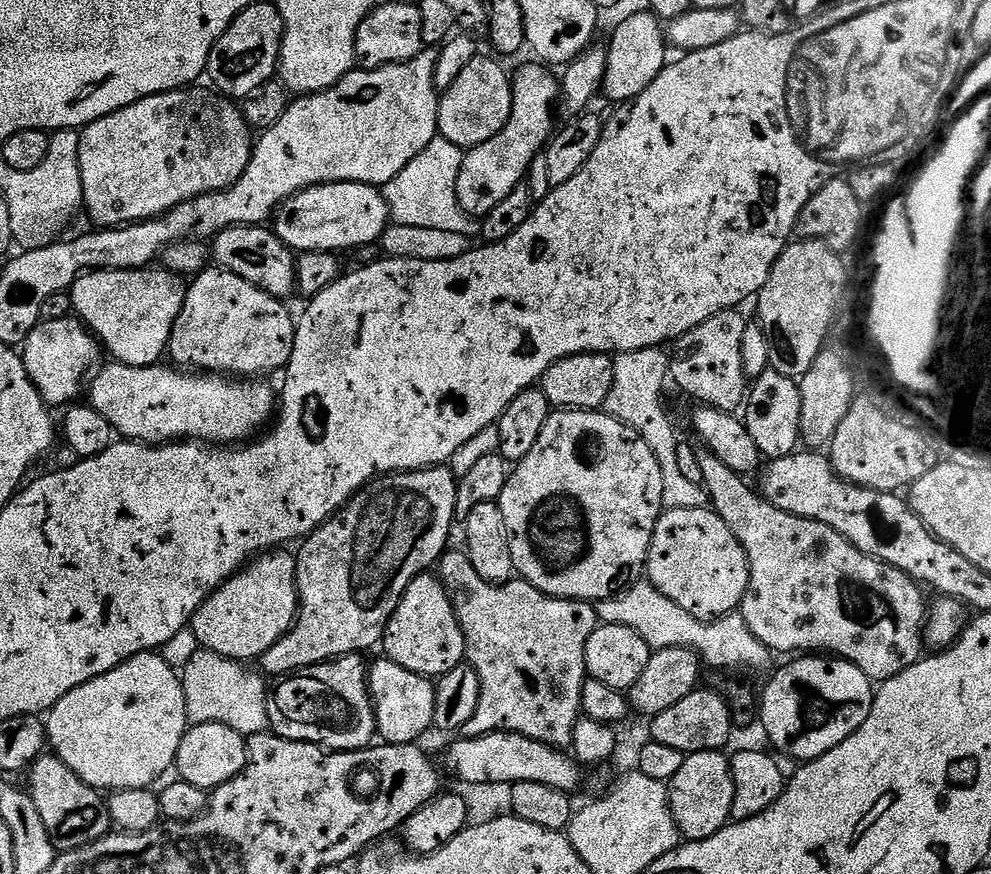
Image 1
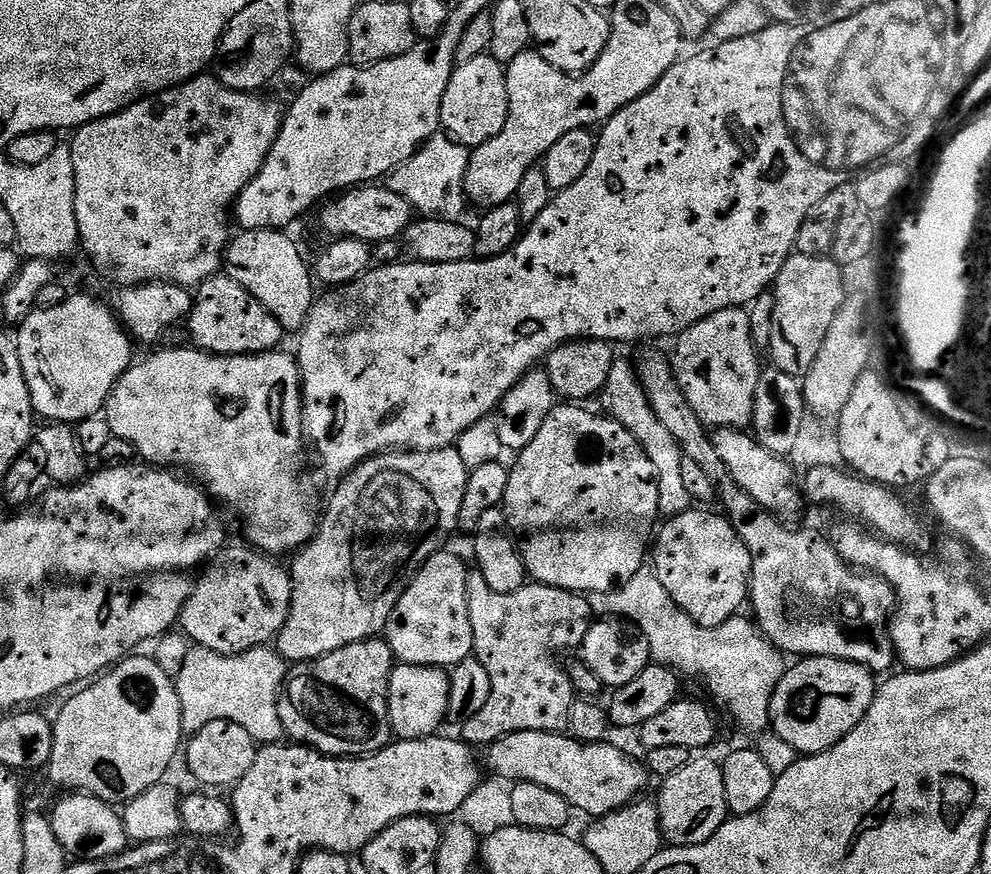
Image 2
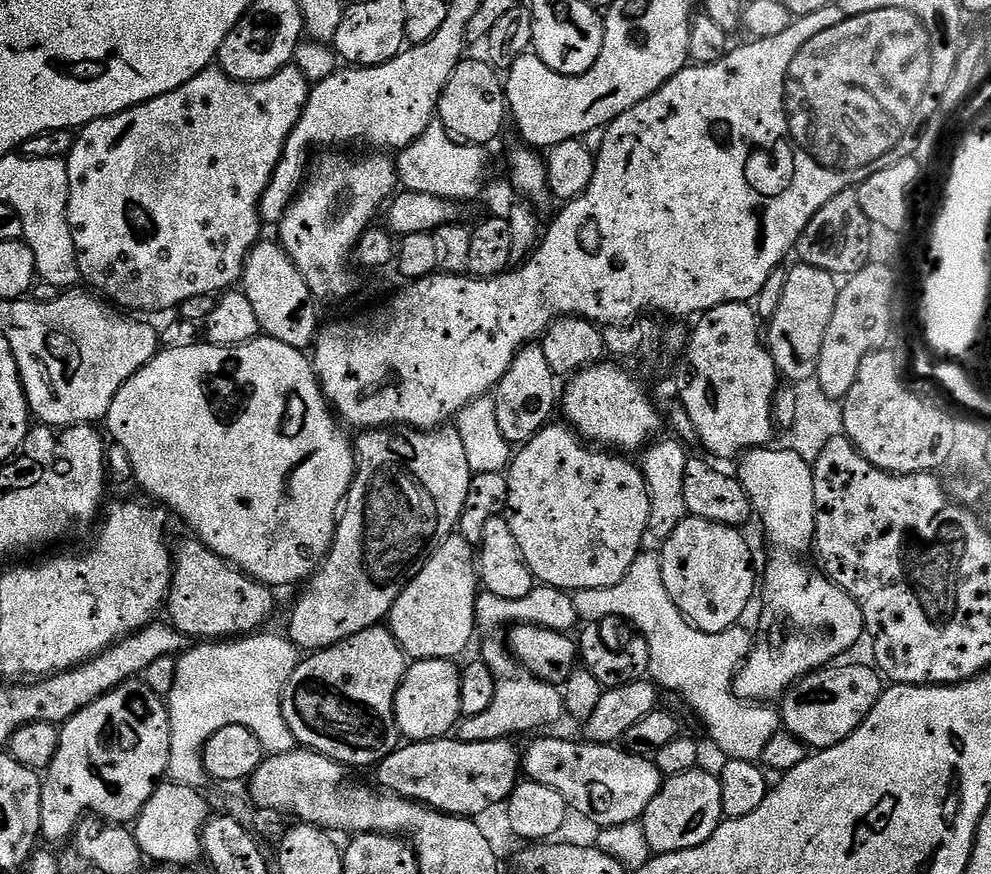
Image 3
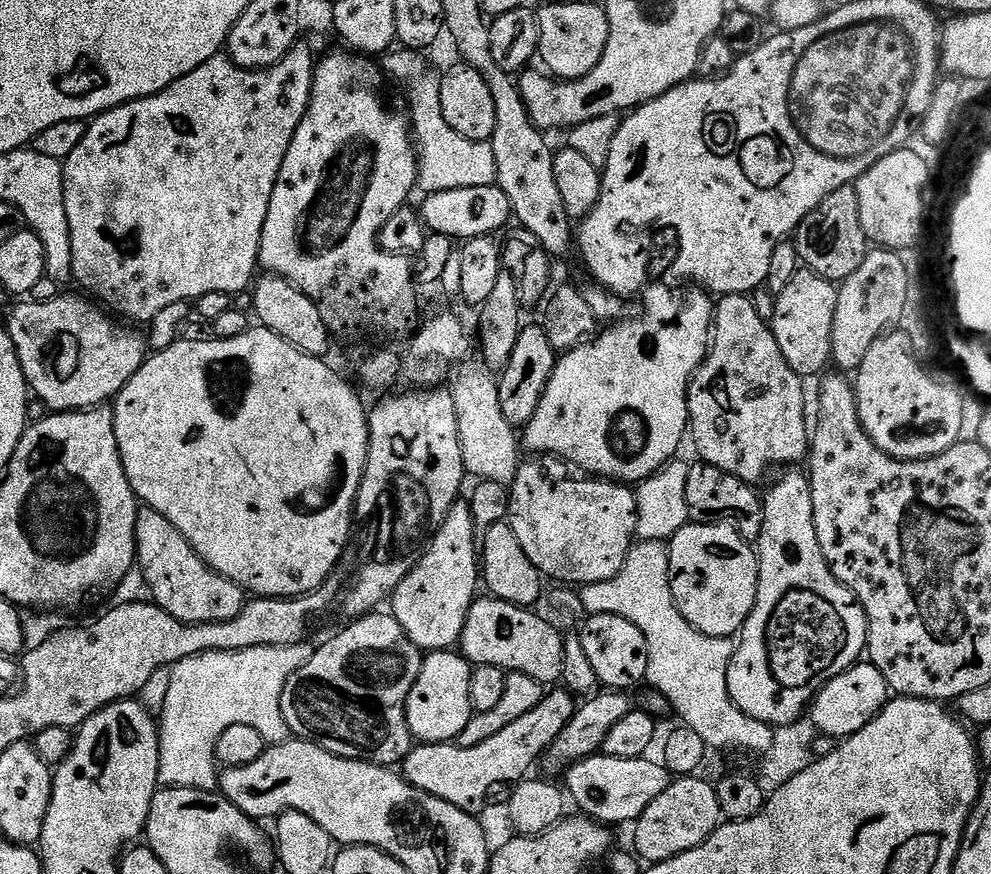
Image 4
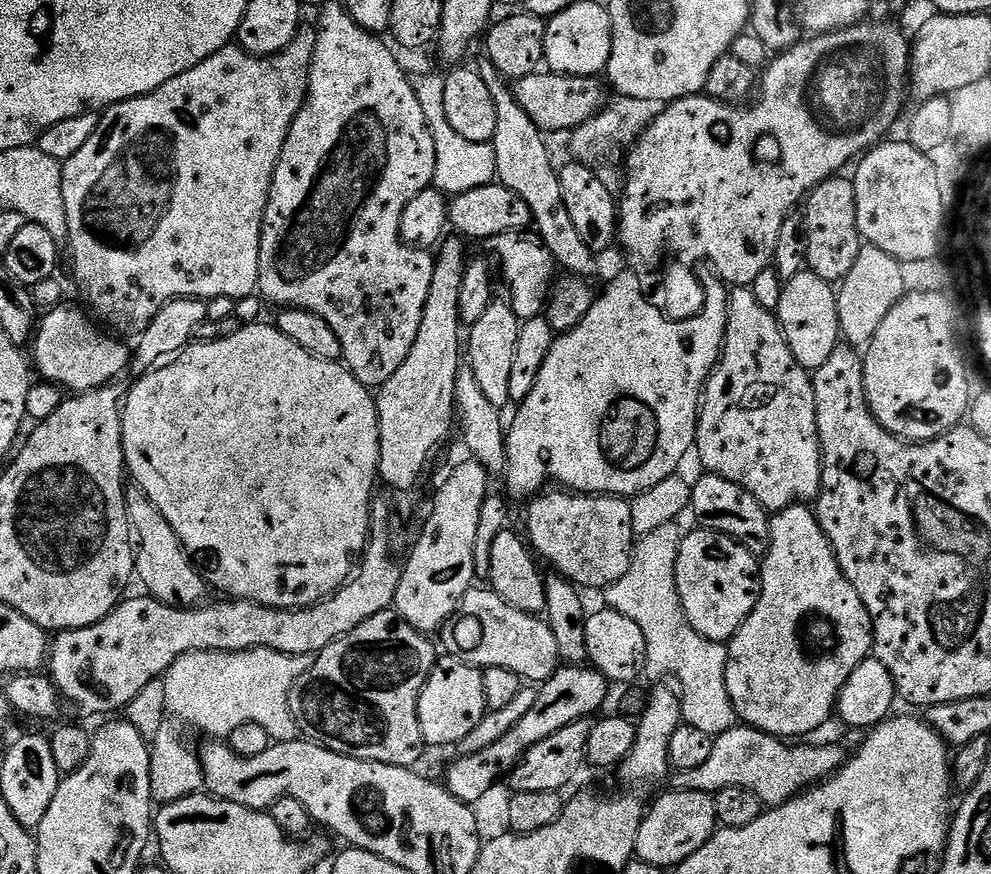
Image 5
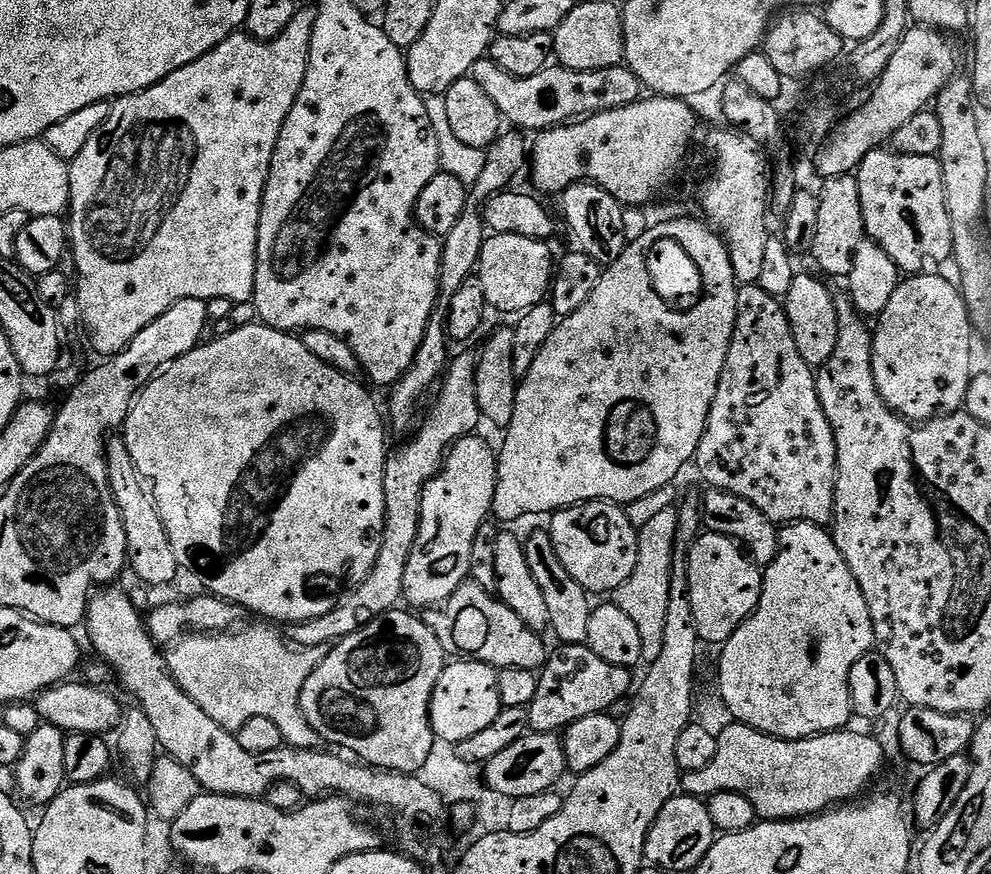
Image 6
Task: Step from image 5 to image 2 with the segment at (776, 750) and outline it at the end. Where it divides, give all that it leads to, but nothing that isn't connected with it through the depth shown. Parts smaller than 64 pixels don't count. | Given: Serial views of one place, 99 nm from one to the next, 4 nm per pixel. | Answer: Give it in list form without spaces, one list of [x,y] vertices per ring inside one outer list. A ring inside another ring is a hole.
[[[515,732],[487,745],[486,768],[492,776],[546,786],[546,790],[562,794],[575,811],[577,808],[588,818],[599,818],[633,803],[650,781],[650,773],[641,761],[631,760],[622,749],[608,743],[584,744],[559,732]]]

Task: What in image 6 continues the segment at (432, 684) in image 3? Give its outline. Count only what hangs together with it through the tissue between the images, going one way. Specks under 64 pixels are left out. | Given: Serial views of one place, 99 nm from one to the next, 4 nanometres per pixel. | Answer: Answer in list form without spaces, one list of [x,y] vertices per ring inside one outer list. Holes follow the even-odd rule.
[[[456,658],[453,661],[453,664],[452,661],[445,663],[438,678],[438,686],[434,686],[430,702],[430,722],[437,740],[457,745],[466,742],[466,738],[480,733],[481,730],[486,730],[486,726],[490,726],[490,722],[498,718],[502,709],[497,669],[475,658]]]

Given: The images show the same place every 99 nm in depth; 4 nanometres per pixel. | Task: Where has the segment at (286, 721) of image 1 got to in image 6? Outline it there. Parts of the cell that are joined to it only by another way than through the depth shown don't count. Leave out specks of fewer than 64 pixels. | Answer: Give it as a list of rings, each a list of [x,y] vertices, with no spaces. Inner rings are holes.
[[[393,610],[382,614],[378,618],[374,618],[374,622],[370,622],[362,630],[358,630],[354,634],[350,634],[344,640],[339,641],[327,649],[323,662],[316,667],[314,674],[310,674],[310,678],[306,678],[306,686],[302,686],[302,694],[300,695],[300,709],[306,718],[306,722],[310,722],[310,726],[320,736],[321,741],[325,745],[337,744],[345,753],[351,754],[357,761],[363,762],[365,765],[379,768],[385,772],[403,772],[405,774],[416,774],[426,758],[430,755],[431,747],[436,742],[436,735],[432,732],[432,723],[430,722],[430,702],[434,694],[434,686],[438,686],[438,678],[442,674],[446,663],[446,653],[442,642],[438,642],[436,637],[427,623],[423,619],[420,620],[411,611],[400,612],[401,610]]]

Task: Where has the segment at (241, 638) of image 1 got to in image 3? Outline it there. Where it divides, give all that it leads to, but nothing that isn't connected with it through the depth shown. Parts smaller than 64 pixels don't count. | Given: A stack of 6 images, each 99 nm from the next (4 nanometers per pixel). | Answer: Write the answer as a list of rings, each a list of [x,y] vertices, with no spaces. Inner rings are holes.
[[[187,538],[174,548],[174,567],[172,570],[172,585],[168,591],[166,601],[166,616],[173,628],[196,642],[224,642],[229,638],[243,638],[255,633],[272,616],[272,607],[276,600],[273,589],[267,584],[259,584],[258,581],[241,572],[239,568],[221,558],[217,552],[211,552],[209,548],[195,538]]]

